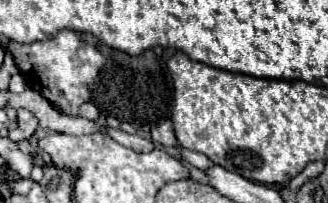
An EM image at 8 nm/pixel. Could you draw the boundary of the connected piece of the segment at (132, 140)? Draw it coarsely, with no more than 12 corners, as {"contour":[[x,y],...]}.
{"contour":[[110,129],[116,143],[138,153],[150,153],[152,141]]}

